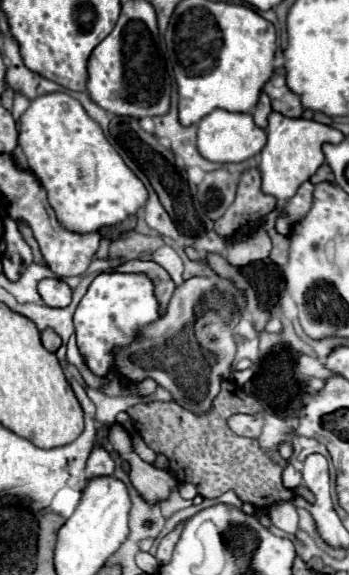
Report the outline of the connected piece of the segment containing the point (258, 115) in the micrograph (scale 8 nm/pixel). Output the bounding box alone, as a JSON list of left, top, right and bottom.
[254,93,272,127]

